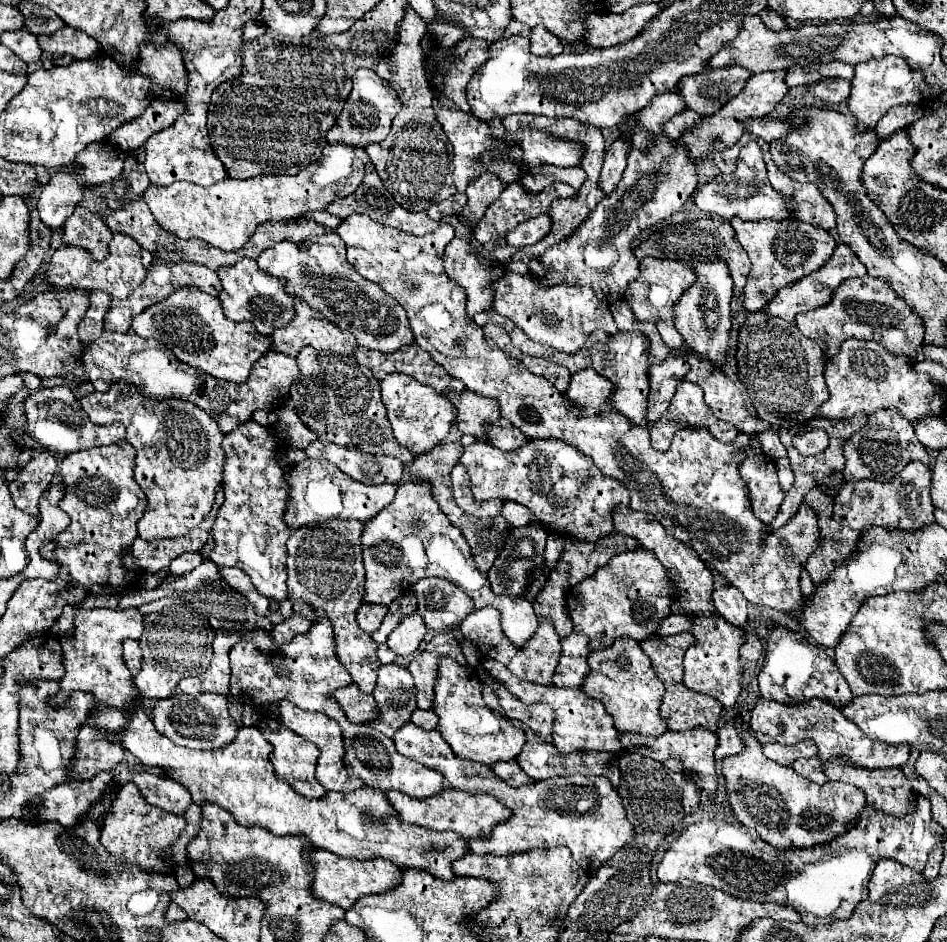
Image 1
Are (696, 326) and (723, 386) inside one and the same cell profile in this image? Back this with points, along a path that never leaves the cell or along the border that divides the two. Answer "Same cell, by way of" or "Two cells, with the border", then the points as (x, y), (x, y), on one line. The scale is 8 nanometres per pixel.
Two cells, with the border (684, 346), (686, 348), (689, 348), (691, 351), (694, 351), (696, 354), (699, 354), (703, 359), (711, 361), (713, 365), (720, 366)

